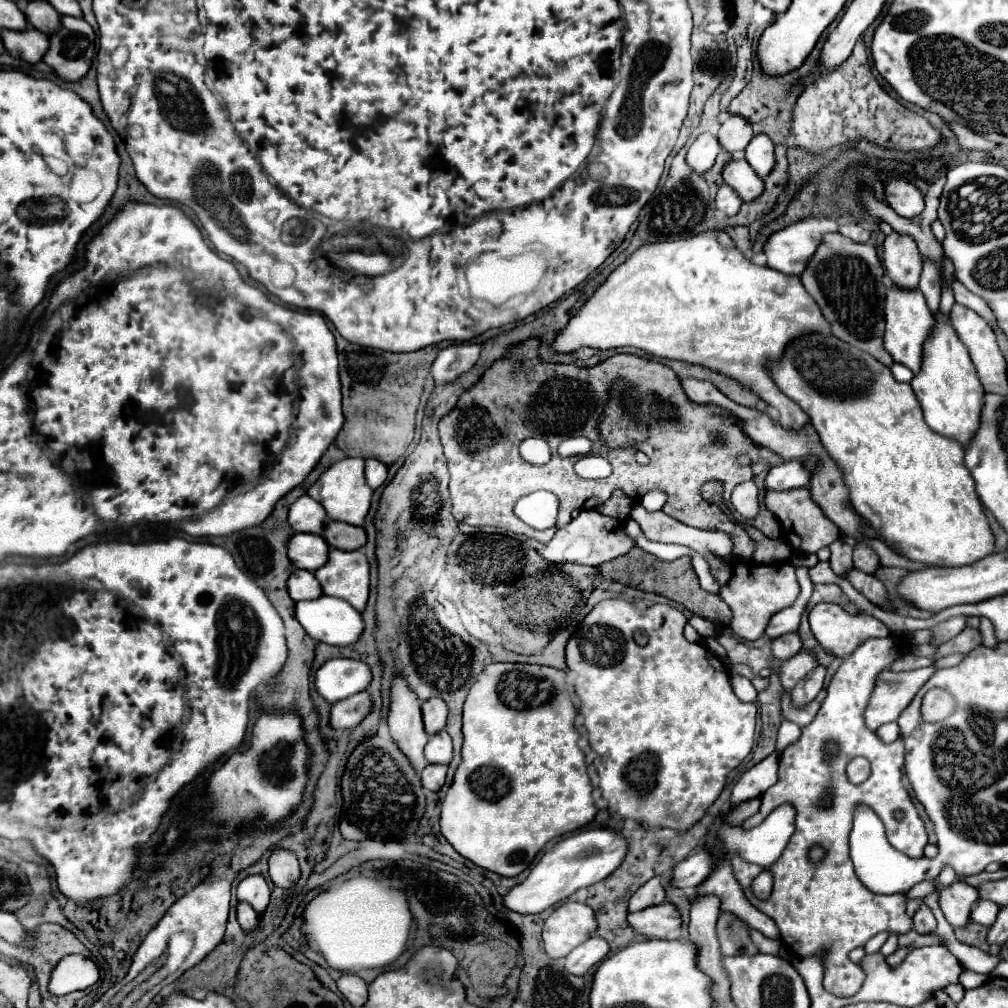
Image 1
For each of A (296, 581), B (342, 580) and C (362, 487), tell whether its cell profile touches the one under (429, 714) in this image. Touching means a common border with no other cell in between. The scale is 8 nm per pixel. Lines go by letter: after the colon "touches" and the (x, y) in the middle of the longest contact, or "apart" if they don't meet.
A: apart
B: apart
C: apart

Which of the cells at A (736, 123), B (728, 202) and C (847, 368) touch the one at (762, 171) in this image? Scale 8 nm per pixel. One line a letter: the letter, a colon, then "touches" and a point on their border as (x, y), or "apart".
A: touches (747, 144)
B: apart
C: apart

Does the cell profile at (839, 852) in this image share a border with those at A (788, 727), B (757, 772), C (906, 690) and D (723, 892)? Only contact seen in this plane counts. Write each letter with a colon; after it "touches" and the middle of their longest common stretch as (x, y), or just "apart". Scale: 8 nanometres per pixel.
A: touches (794, 742)
B: touches (777, 774)
C: touches (868, 700)
D: touches (750, 902)

